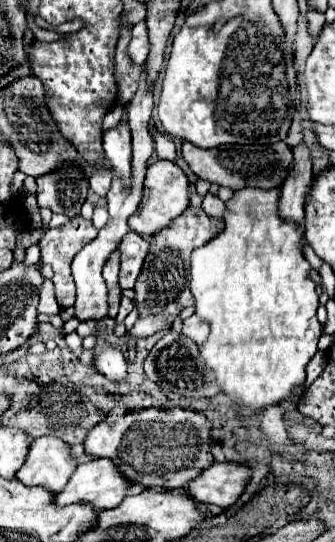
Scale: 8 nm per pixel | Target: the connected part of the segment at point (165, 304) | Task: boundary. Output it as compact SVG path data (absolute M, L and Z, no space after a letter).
M187 208L181 218L173 220L167 228L157 232L151 238L149 256L145 258L143 270L135 284L135 302L139 306L139 320L131 330L127 330L127 336L133 338L145 338L153 336L159 330L169 330L181 308L193 304L193 296L189 292L189 256L195 248L201 248L213 236L217 236L223 230L223 222L209 218L205 212L195 212L193 208Z

